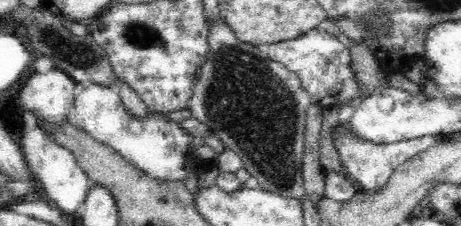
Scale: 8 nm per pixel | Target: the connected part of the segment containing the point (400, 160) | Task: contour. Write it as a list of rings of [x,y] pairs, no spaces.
[[[343,123],[334,126],[333,143],[342,160],[343,171],[358,186],[360,191],[371,192],[383,189],[399,165],[403,165],[418,153],[437,145],[437,137],[435,136],[425,136],[397,143],[375,143],[373,140],[359,138],[357,134],[342,129],[342,125]]]

